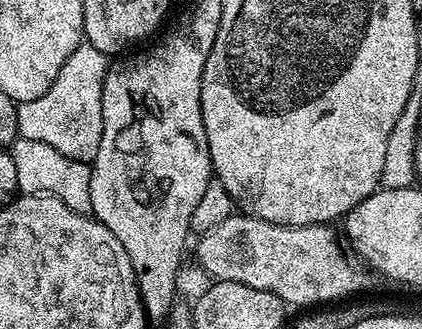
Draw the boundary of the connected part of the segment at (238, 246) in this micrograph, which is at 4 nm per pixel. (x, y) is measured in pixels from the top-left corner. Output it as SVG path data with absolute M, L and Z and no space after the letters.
M247 214L235 215L214 225L196 248L201 266L212 275L213 281L241 282L274 294L285 305L305 308L349 299L369 286L369 271L346 250L344 253L339 233L336 234L331 225L288 228Z

